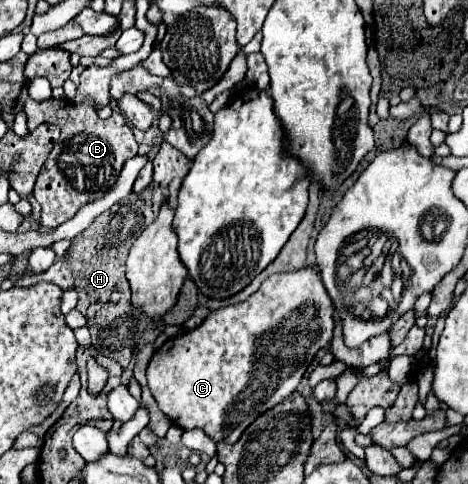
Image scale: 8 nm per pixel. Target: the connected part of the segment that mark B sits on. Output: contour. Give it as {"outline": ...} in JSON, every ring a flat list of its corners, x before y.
{"outline":[[28,98,24,104,29,131,43,122,56,124,62,130,58,146,48,154,34,188,36,200,42,206,42,226,46,228,60,226,78,212,78,206,106,194,106,190,114,186,114,178,118,178,124,162,138,154,138,144,126,118,120,112,114,112,108,120,100,120,90,104,90,100,84,100,74,106,68,100,56,98,44,102]]}

